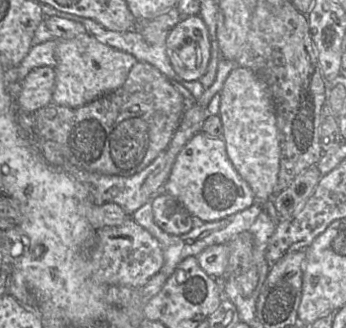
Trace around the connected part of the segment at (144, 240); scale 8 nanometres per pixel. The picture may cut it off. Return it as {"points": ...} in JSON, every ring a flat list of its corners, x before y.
{"points":[[129,218,121,225,97,230,93,245,86,251,88,273,91,278,108,286,144,286,163,265,163,253,158,240]]}

